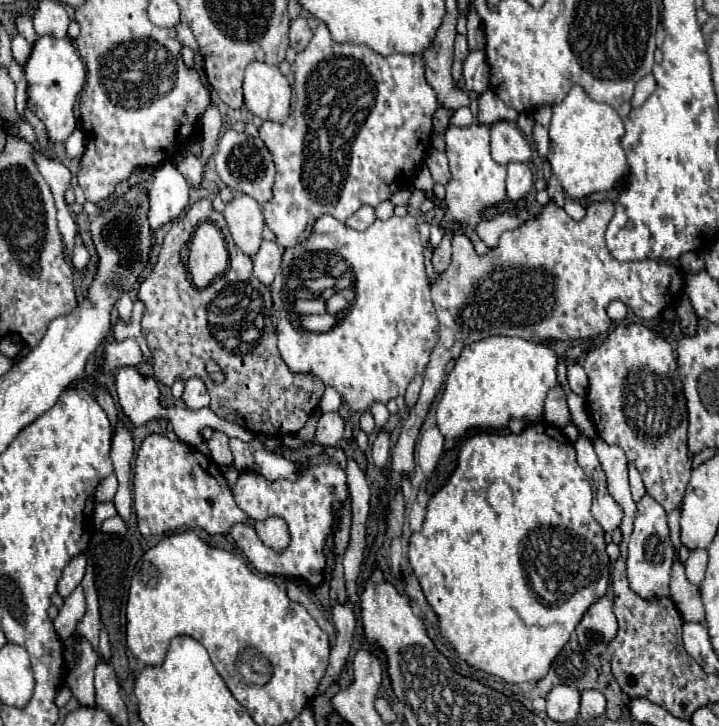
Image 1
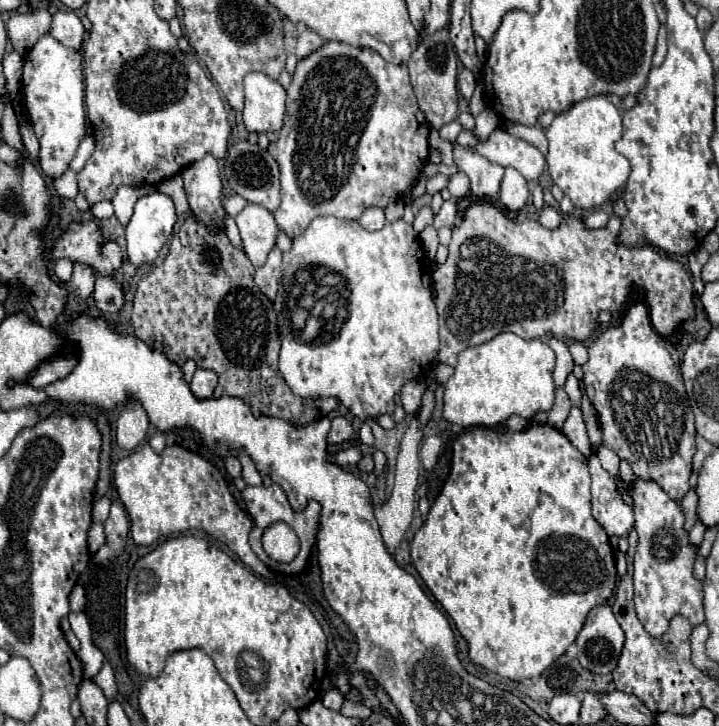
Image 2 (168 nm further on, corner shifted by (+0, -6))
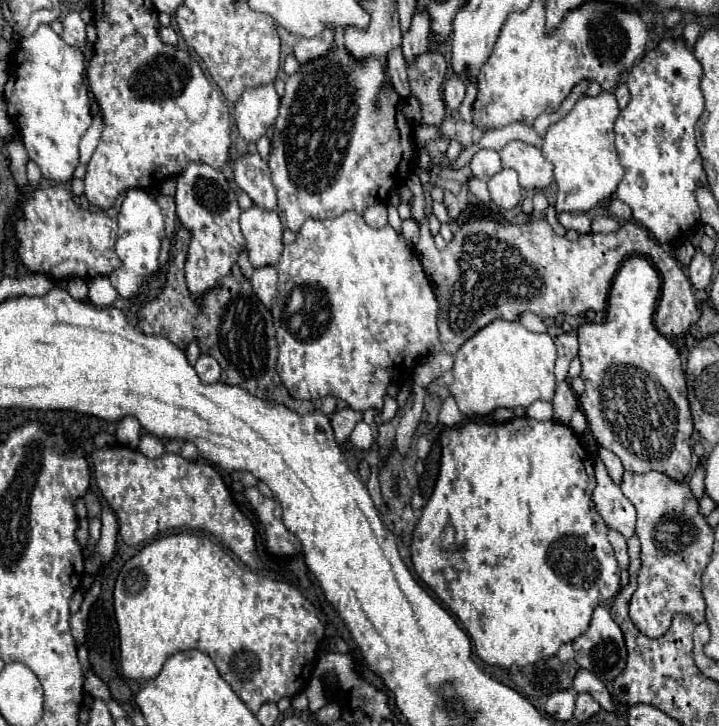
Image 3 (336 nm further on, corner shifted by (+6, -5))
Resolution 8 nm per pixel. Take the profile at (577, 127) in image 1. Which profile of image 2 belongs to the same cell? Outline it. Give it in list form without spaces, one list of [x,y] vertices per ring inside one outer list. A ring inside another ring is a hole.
[[[593,96],[577,102],[571,110],[557,114],[547,128],[549,174],[575,206],[597,208],[627,182],[631,172],[629,162],[615,150],[621,132],[621,112],[607,96]]]

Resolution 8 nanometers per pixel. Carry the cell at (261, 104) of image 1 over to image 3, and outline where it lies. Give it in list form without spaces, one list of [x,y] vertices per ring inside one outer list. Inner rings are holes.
[[[271,83],[247,89],[235,103],[235,125],[239,129],[239,135],[245,141],[257,141],[261,135],[265,135],[267,127],[275,123],[277,113],[279,95]]]

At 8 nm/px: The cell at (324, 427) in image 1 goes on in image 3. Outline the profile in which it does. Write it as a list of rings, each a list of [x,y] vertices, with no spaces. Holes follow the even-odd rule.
[[[341,409],[337,413],[331,415],[331,425],[335,431],[335,439],[337,443],[345,443],[353,431],[353,427],[357,425],[357,421],[363,419],[363,411],[353,411],[353,409]]]

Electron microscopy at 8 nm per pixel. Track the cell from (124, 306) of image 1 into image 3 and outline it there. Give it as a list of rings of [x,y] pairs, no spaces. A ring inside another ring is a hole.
[[[99,277],[99,279],[91,279],[89,283],[89,301],[97,307],[109,307],[115,303],[118,292],[111,285],[109,277]]]

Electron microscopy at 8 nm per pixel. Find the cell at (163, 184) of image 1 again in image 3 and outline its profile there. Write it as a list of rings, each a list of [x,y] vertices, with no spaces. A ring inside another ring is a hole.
[[[129,189],[125,193],[121,211],[119,211],[119,235],[115,243],[115,253],[121,259],[121,267],[109,275],[113,287],[119,291],[119,295],[127,301],[135,301],[139,295],[139,289],[143,281],[157,271],[157,259],[161,249],[161,239],[165,235],[165,223],[163,213],[159,205],[143,191],[143,189]]]

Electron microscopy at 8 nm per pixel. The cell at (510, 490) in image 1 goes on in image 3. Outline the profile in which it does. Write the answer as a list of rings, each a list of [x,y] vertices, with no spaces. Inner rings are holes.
[[[567,381],[557,383],[557,391],[553,397],[553,411],[555,421],[535,421],[529,417],[515,417],[509,423],[493,425],[493,423],[475,423],[469,421],[461,425],[459,429],[445,429],[440,436],[443,455],[440,460],[439,475],[433,492],[423,507],[423,515],[415,527],[413,533],[413,545],[411,545],[411,559],[415,573],[437,593],[437,597],[459,617],[459,621],[465,625],[469,637],[473,639],[475,653],[489,665],[531,665],[537,661],[543,661],[547,657],[557,655],[557,649],[561,643],[569,643],[577,639],[583,631],[587,631],[593,609],[601,603],[607,603],[613,599],[621,589],[621,569],[613,555],[613,549],[607,539],[607,525],[601,519],[601,515],[595,509],[595,503],[591,499],[591,493],[595,489],[595,477],[585,469],[585,459],[579,455],[585,455],[583,445],[579,443],[579,437],[569,425],[569,419],[573,411],[579,409],[579,399],[571,385]]]

